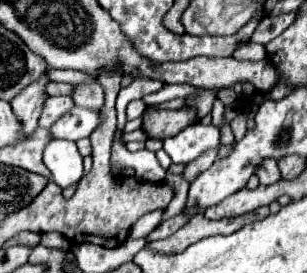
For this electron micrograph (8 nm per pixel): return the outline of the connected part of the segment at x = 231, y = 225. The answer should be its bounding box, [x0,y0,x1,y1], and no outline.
[145,206,269,254]

